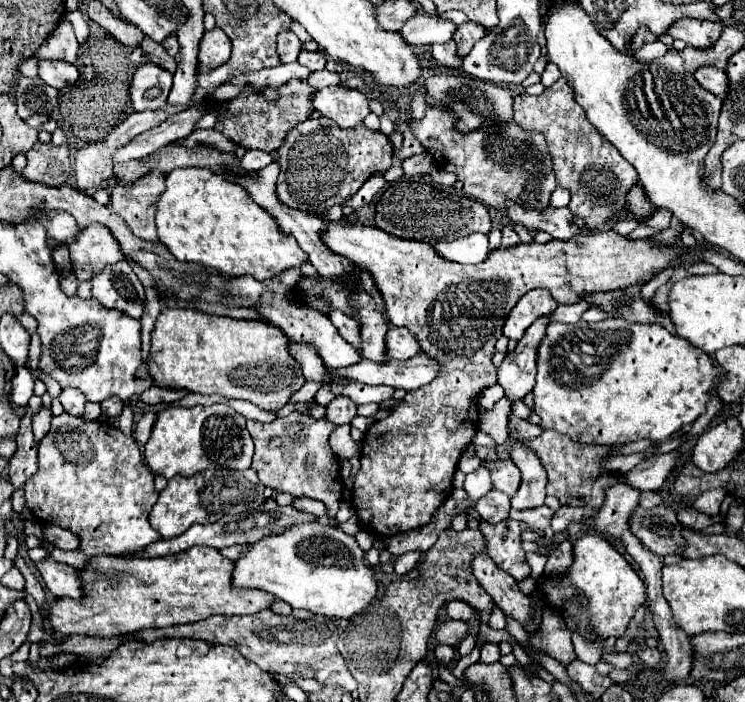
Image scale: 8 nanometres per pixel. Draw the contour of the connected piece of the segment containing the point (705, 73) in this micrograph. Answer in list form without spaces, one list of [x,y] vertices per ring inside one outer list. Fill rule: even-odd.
[[[709,65],[709,67],[699,67],[699,69],[695,69],[693,77],[697,79],[697,83],[699,83],[703,89],[711,91],[713,95],[717,95],[717,97],[721,97],[721,99],[725,97],[729,81],[727,81],[727,75],[725,75],[723,69],[717,69],[717,67],[711,67],[711,65]]]

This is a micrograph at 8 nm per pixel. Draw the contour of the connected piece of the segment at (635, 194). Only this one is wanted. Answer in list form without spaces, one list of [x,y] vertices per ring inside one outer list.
[[[637,183],[635,187],[629,189],[627,193],[627,201],[625,201],[625,209],[617,215],[617,219],[635,219],[641,223],[647,223],[649,217],[653,215],[655,205],[649,201],[649,197],[645,195],[645,189]]]

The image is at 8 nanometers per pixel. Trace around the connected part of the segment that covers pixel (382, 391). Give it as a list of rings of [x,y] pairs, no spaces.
[[[345,383],[345,385],[331,385],[331,393],[333,395],[341,395],[341,397],[349,397],[353,399],[357,405],[365,405],[365,403],[383,403],[387,399],[391,399],[393,395],[393,387],[387,385],[379,385],[379,387],[371,387],[371,385],[363,385],[363,383]]]

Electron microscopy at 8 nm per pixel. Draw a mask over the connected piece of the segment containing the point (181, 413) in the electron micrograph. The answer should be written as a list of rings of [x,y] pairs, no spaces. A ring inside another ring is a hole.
[[[197,405],[191,409],[167,407],[155,417],[143,455],[149,469],[167,479],[175,473],[187,477],[205,469],[249,469],[253,459],[253,439],[247,433],[245,417],[227,405]]]

